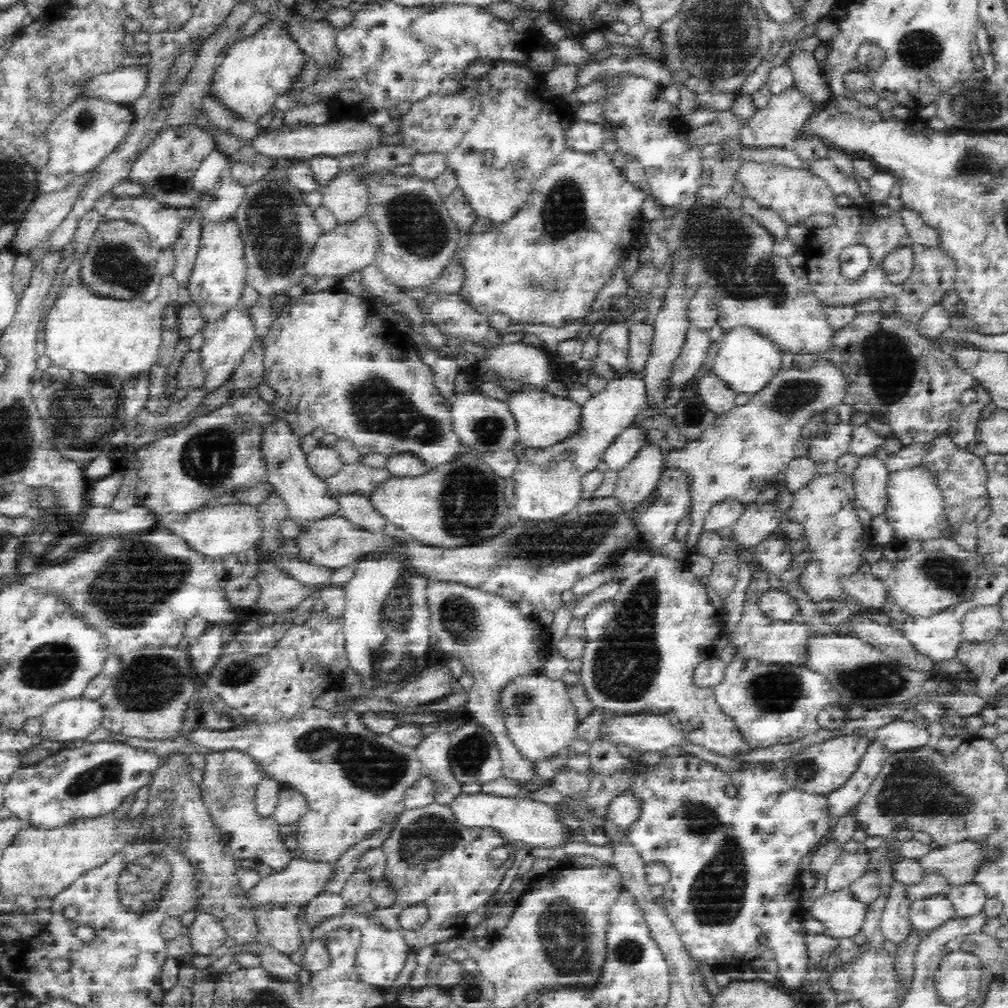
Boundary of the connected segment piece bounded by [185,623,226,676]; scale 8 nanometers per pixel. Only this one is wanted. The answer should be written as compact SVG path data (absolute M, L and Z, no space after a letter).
M214 623L214 626L208 626L197 638L185 641L194 667L202 676L211 670L217 658L224 653L226 644L222 630L224 628L220 624Z

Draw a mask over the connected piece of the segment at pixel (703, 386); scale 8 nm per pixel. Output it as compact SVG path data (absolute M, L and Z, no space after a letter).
M713 373L702 377L698 389L700 389L708 407L717 413L717 416L724 418L726 414L734 412L734 408L737 406L737 392L728 388L728 385Z

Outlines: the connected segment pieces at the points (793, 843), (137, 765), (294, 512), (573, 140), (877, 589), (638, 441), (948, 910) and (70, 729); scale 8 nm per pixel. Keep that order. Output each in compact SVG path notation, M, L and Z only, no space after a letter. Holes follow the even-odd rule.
M669 753L659 757L659 763L654 767L654 770L650 774L640 774L636 778L634 788L631 790L636 791L638 795L642 795L646 799L646 804L644 804L644 812L642 812L640 820L629 828L630 841L642 857L644 864L662 864L668 870L667 886L672 890L672 894L666 898L667 901L662 907L690 958L696 963L714 965L719 962L726 962L726 960L730 962L730 960L738 960L738 958L742 958L742 960L754 958L754 956L758 956L765 950L772 950L776 960L779 962L778 977L785 982L786 986L807 986L807 981L812 972L808 964L807 952L805 951L803 941L805 929L800 921L801 915L806 910L802 906L802 892L804 888L799 879L800 864L802 864L802 858L806 854L810 851L815 852L817 847L823 842L824 837L832 829L835 818L830 814L828 796L805 791L788 783L781 766L775 766L772 770L754 768L754 772L746 770L746 772L738 771L730 774L722 772L716 766L700 759L698 756L683 753Z
M86 741L81 747L61 749L40 762L16 769L5 780L6 807L27 823L46 826L86 815L106 814L116 809L128 794L148 785L153 770L161 762L162 757L154 751L132 748L126 742ZM144 756L148 756L150 760L150 764L146 762L146 766Z
M275 420L266 427L264 433L265 466L268 469L268 481L274 485L277 495L287 508L287 518L296 524L318 524L322 520L343 518L340 505L328 487L327 479L316 474L307 463L307 457L297 445L298 436L291 432L286 420Z
M576 121L572 126L566 126L565 146L567 149L574 150L574 152L592 155L593 153L602 150L605 140L600 125L596 123L582 123Z
M871 573L855 574L845 581L844 590L852 595L856 601L860 601L860 606L871 612L883 613L890 606L890 594L882 580L876 579Z
M637 425L624 428L612 437L607 447L602 451L601 459L609 468L622 468L634 455L636 449L646 440L646 435Z
M945 895L919 898L912 901L910 922L922 930L932 931L961 918Z
M72 698L53 705L41 715L41 732L45 739L66 742L84 740L103 726L104 706L99 701Z

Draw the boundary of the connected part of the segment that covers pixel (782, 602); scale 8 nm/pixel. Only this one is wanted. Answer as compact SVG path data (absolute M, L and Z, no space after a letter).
M784 589L768 590L762 596L759 608L766 620L773 622L797 623L802 619L802 606L798 598Z

